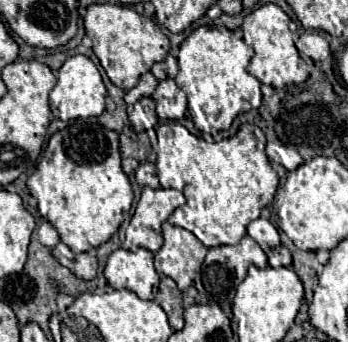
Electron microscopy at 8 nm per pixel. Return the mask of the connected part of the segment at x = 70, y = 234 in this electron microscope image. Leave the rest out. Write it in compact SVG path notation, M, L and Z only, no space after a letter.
M75 120L49 138L27 188L37 200L41 216L55 226L73 252L89 252L107 242L123 224L133 202L129 178L121 170L117 134L91 120Z

